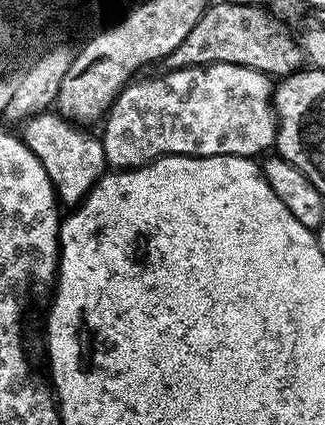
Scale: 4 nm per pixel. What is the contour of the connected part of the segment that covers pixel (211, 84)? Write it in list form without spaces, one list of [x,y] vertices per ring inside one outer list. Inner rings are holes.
[[[209,63],[203,67],[166,69],[163,75],[154,75],[151,79],[140,78],[123,87],[104,119],[106,132],[101,132],[100,138],[111,168],[143,167],[163,155],[239,155],[248,159],[275,146],[276,120],[270,75],[244,65]]]

